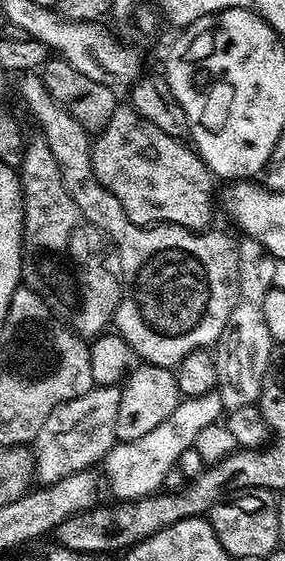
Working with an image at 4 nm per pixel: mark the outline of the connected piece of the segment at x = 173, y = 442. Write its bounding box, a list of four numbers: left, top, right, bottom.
[101,389,225,500]

